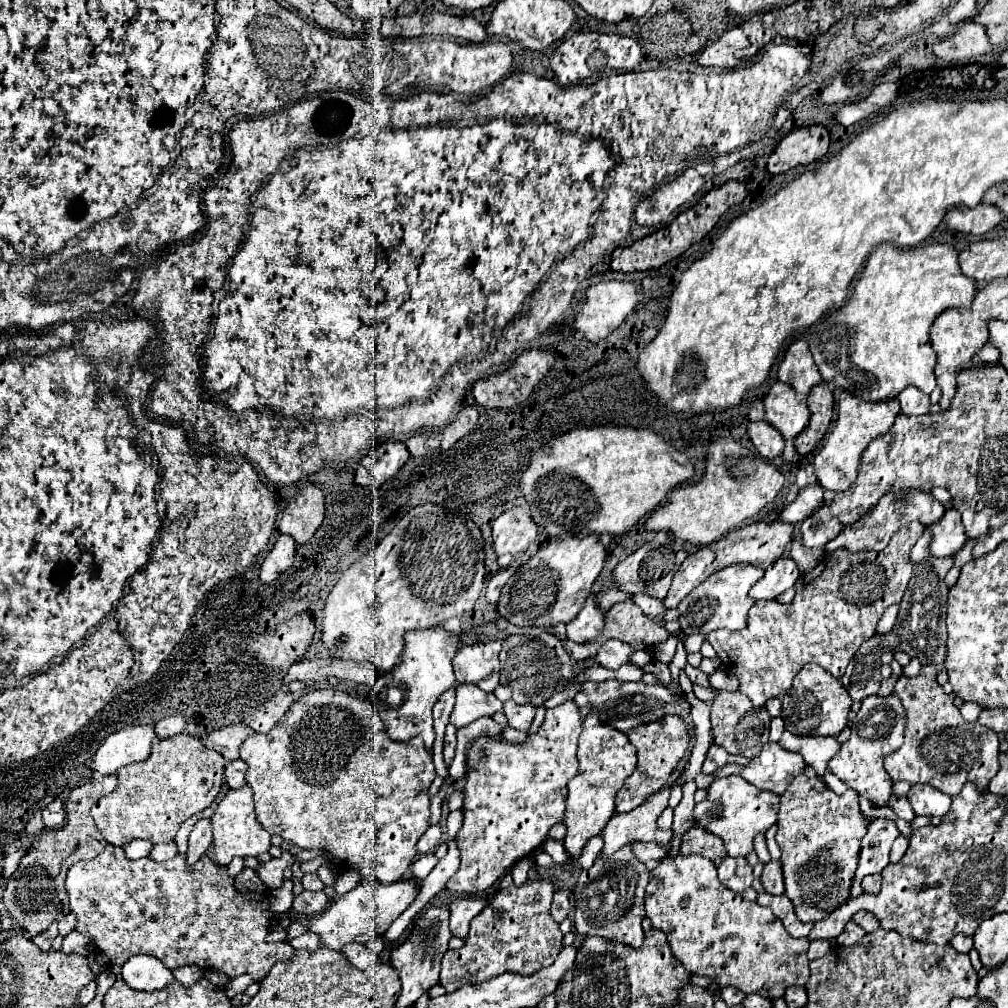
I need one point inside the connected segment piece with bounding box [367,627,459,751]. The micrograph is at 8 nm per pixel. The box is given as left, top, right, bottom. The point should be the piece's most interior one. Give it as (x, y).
(404, 698)

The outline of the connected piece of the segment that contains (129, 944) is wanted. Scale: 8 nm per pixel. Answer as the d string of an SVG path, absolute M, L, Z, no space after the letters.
M107 845L95 859L91 861L81 861L75 863L69 873L67 873L67 893L71 897L71 913L75 913L77 923L75 923L75 931L77 933L85 933L89 935L89 939L93 941L93 951L99 953L101 957L105 957L109 967L123 967L123 963L127 959L131 959L131 955L153 955L157 959L161 959L169 969L177 969L183 965L199 965L201 969L209 969L209 971L221 971L227 977L239 977L243 973L251 975L257 983L271 971L271 967L275 963L285 963L291 961L295 955L295 949L289 943L267 943L267 935L273 931L275 923L277 923L277 915L269 911L269 899L271 899L271 891L263 889L263 891L237 891L235 889L235 879L227 875L227 867L219 867L215 865L207 855L203 855L197 863L189 865L185 855L177 855L165 863L157 863L149 857L141 857L141 859L127 859L125 849L123 847L115 847L115 845Z

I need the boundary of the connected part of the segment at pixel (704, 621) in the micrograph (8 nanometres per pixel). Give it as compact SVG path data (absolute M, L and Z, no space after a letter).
M731 565L717 573L713 573L709 579L699 583L681 603L679 603L679 625L687 635L695 633L709 633L713 629L743 629L747 625L747 613L755 605L755 599L751 599L747 593L749 589L763 577L763 569L757 565Z

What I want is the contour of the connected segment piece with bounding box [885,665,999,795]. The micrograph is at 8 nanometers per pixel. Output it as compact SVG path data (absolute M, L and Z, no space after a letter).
M923 665L919 677L903 675L897 681L895 695L907 711L905 743L885 759L885 769L893 783L927 783L947 795L957 795L967 781L987 787L999 771L999 739L991 729L979 723L967 723L951 695L937 685L935 677L935 669Z

